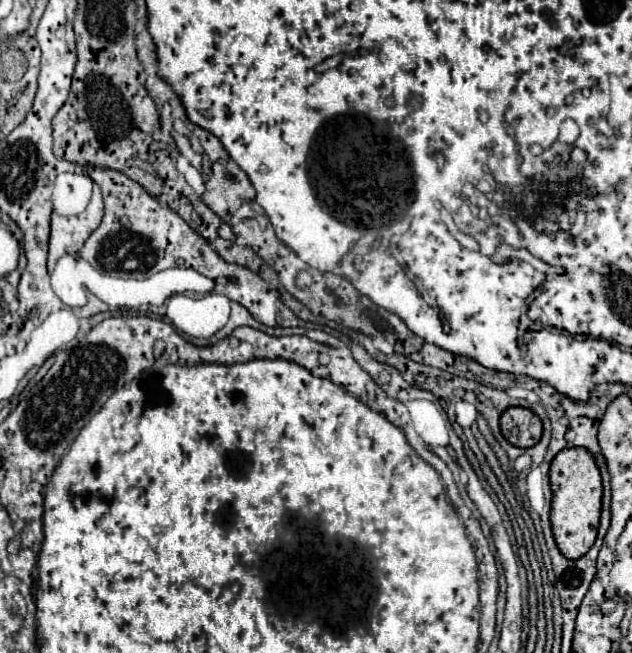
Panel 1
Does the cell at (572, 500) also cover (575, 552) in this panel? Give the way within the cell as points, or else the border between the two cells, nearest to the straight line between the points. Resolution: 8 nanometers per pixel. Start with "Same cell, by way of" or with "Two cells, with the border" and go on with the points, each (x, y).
Same cell, by way of (579, 536)

